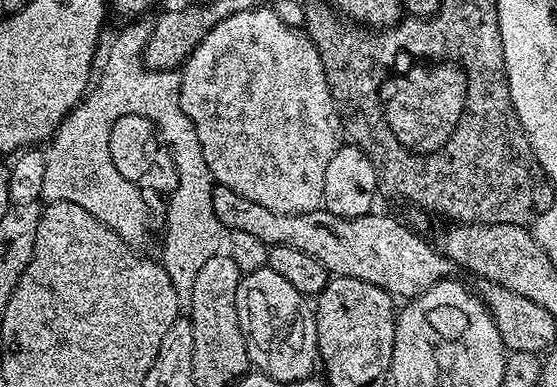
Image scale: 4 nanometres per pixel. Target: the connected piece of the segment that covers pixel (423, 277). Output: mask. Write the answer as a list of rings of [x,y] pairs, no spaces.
[[[214,185],[211,192],[211,205],[215,207],[215,216],[219,224],[229,232],[248,232],[263,240],[265,246],[286,246],[295,248],[298,252],[307,252],[307,256],[315,256],[323,268],[329,270],[330,275],[339,278],[354,278],[367,280],[367,284],[375,284],[383,288],[397,300],[412,300],[427,292],[435,284],[448,282],[458,273],[459,267],[448,258],[436,245],[424,242],[409,226],[404,226],[397,218],[388,218],[385,214],[370,212],[358,218],[344,218],[335,216],[324,208],[303,212],[302,214],[288,214],[287,212],[271,212],[271,208],[263,208],[263,204],[255,204],[255,200],[247,200],[239,196],[239,192],[231,192],[231,188]]]

